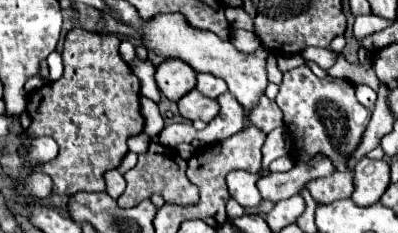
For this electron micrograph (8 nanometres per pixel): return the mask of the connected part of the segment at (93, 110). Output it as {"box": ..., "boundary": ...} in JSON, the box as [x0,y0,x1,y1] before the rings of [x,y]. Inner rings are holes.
{"box":[28,29,144,195],"boundary":[[[72,29],[66,35],[62,61],[64,61],[64,75],[56,83],[50,83],[38,91],[42,91],[42,101],[38,107],[30,107],[28,111],[32,115],[32,125],[28,133],[32,135],[46,135],[52,137],[60,145],[60,153],[54,161],[46,163],[42,167],[44,173],[48,173],[54,181],[54,193],[58,195],[74,195],[78,191],[104,191],[104,173],[110,169],[116,169],[118,163],[128,153],[128,137],[140,133],[144,129],[144,117],[140,115],[140,81],[128,67],[128,63],[122,61],[118,53],[120,39],[108,33],[90,33],[84,29]]]}

